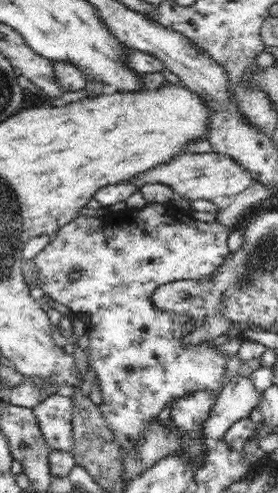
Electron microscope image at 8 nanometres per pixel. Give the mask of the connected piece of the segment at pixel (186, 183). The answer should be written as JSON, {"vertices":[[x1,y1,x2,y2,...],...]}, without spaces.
{"vertices":[[214,151,210,153,182,153,182,155,174,157,172,161,168,161,166,165,144,171,129,181,138,186,138,189,149,183,166,184,175,193,188,199,189,202,195,199,208,199,210,201,216,199,218,195,226,195,226,197,238,195,244,189,252,186,254,182,250,171,244,170,236,160]]}

